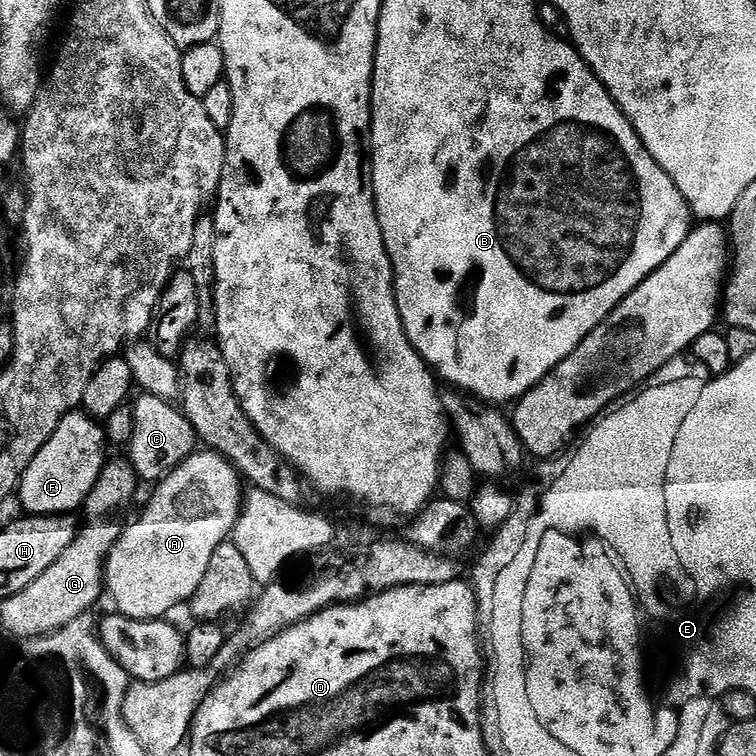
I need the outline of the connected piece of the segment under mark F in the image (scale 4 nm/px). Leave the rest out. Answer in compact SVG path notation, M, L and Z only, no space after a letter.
M83 410L67 412L58 422L58 430L50 434L46 446L38 450L34 462L20 475L18 495L25 513L34 516L72 514L88 499L94 482L102 474L106 457L106 437L103 427Z

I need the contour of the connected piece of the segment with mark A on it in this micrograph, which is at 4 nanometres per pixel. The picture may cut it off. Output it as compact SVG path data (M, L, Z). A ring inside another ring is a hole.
M197 450L192 453L190 458L186 458L186 462L182 462L169 476L165 476L163 480L155 485L156 493L149 498L148 505L144 508L144 513L142 513L129 528L127 525L127 527L121 531L118 542L110 550L108 561L104 563L106 592L109 597L112 595L112 600L116 603L115 611L119 613L119 615L129 616L135 620L159 620L167 617L169 615L167 612L174 611L179 604L184 606L189 603L199 583L202 582L202 578L206 575L206 568L210 564L210 558L213 557L215 550L226 543L229 537L233 535L236 523L241 514L241 508L244 507L246 493L243 487L240 489L240 484L242 485L242 477L240 473L233 468L232 463L230 463L228 459L211 450Z

